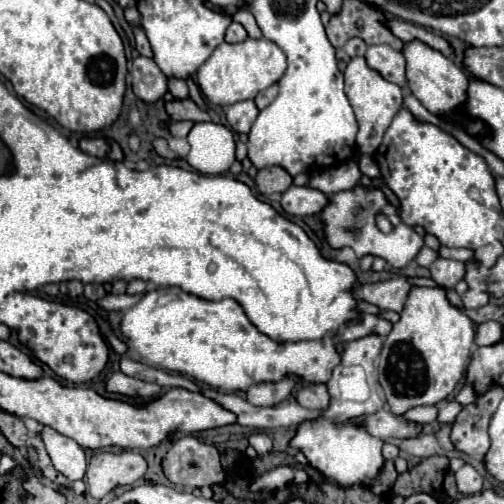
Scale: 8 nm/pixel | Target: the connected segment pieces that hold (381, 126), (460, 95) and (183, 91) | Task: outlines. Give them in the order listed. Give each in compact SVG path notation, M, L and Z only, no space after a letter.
M354 57L346 71L344 71L344 93L356 113L358 119L358 135L356 135L356 147L360 149L360 153L368 153L372 155L378 145L382 143L384 131L388 129L388 125L392 123L394 115L400 111L400 107L404 105L404 93L396 83L386 81L378 71L370 69L364 61L364 57Z
M412 39L412 41L404 43L402 55L406 59L408 87L420 99L420 103L434 115L440 115L440 117L446 115L450 119L456 119L458 107L462 107L464 101L466 101L468 79L466 79L464 71L458 65L454 65L446 55L428 47L426 43L422 43L418 39Z
M170 79L170 93L174 95L174 99L188 99L188 87L186 87L186 81L182 79Z

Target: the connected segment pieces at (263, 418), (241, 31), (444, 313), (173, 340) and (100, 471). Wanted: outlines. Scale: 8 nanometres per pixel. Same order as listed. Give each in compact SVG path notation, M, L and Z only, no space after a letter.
M204 389L204 395L220 403L238 415L238 423L254 429L276 429L298 425L306 419L316 419L320 411L308 411L296 403L294 397L288 397L272 407L256 407L238 395L220 395L212 389Z
M232 23L226 31L226 41L228 43L238 43L238 41L244 41L246 37L248 37L248 33L240 23Z
M412 287L400 321L384 339L378 359L378 381L390 411L404 415L412 407L444 401L462 381L472 345L472 321L448 303L442 287Z
M158 287L142 295L142 299L134 307L122 313L120 331L126 339L130 339L132 347L138 351L142 359L146 359L148 365L174 371L194 381L202 381L210 387L228 389L228 391L246 391L250 387L250 379L254 383L280 381L288 373L298 375L304 381L326 383L332 375L332 369L336 367L336 361L340 361L340 355L336 353L332 337L324 337L320 341L308 341L308 343L278 343L262 335L250 323L250 319L246 317L238 301L234 299L204 301L180 291L178 287Z
M96 453L88 463L88 485L96 499L102 499L118 485L130 485L122 481L136 481L140 477L140 455L130 453L126 459L122 453Z

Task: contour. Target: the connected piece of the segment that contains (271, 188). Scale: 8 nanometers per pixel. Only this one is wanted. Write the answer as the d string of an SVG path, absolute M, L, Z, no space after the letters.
M274 165L274 167L266 167L266 169L258 171L256 185L262 195L272 195L276 191L284 193L292 185L292 177L288 175L288 171Z

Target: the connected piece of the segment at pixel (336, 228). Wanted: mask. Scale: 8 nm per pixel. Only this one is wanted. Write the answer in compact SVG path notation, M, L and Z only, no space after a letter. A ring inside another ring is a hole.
M354 187L352 191L340 191L332 197L332 201L328 203L328 207L320 213L322 221L326 223L326 239L332 247L340 249L340 247L352 247L356 251L358 257L364 257L368 253L382 257L388 261L390 267L404 267L408 265L418 251L424 247L424 239L408 225L404 225L396 213L396 209L390 205L390 201L386 199L386 195L380 189L364 189L364 187ZM378 213L386 213L394 225L394 229L390 233L382 233L376 227L376 215Z

